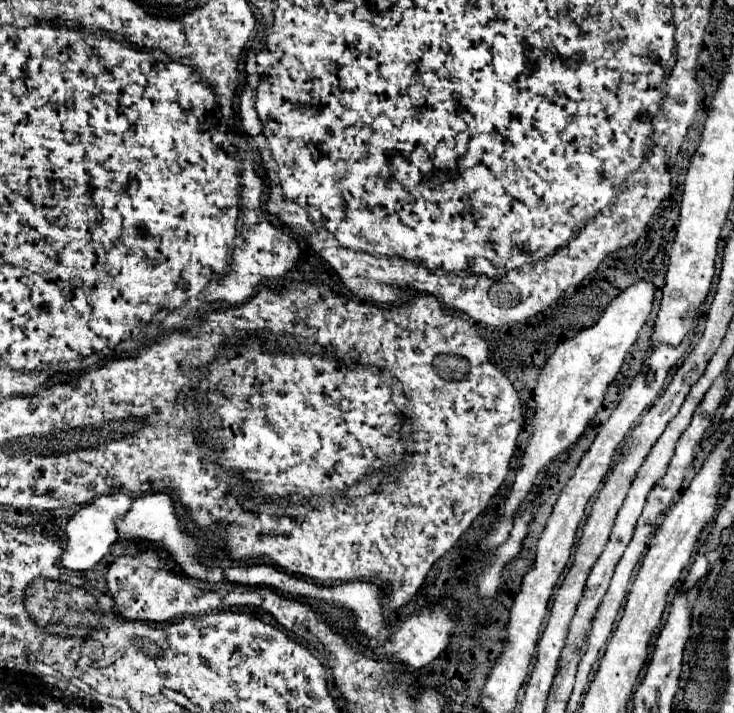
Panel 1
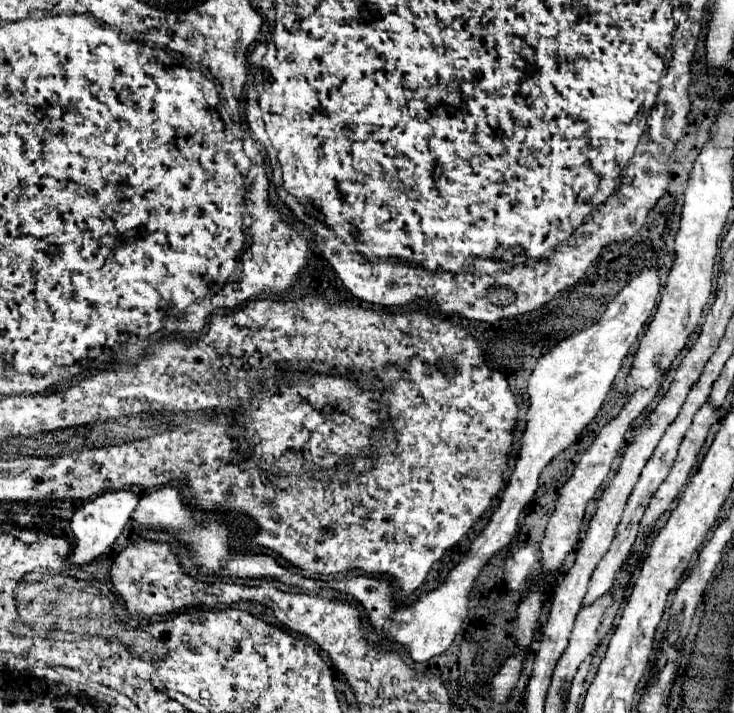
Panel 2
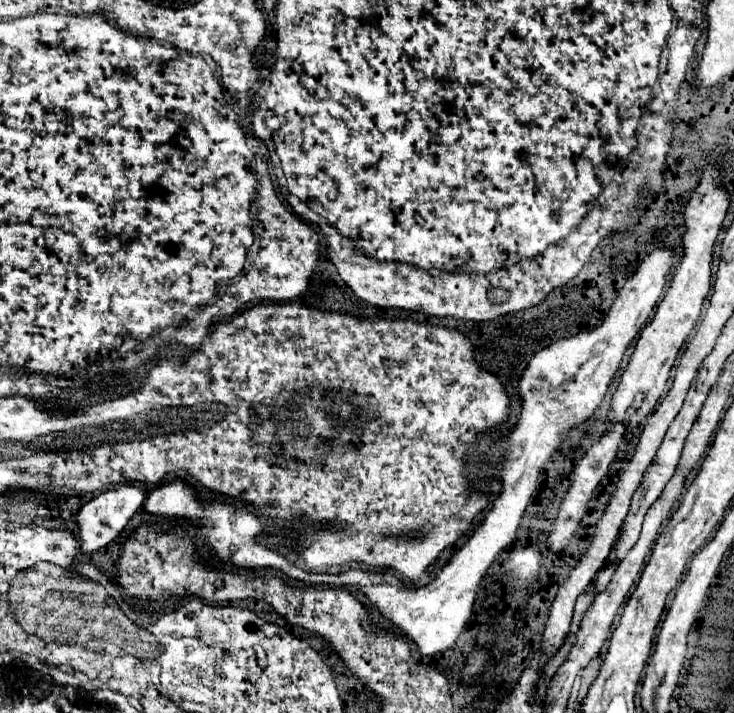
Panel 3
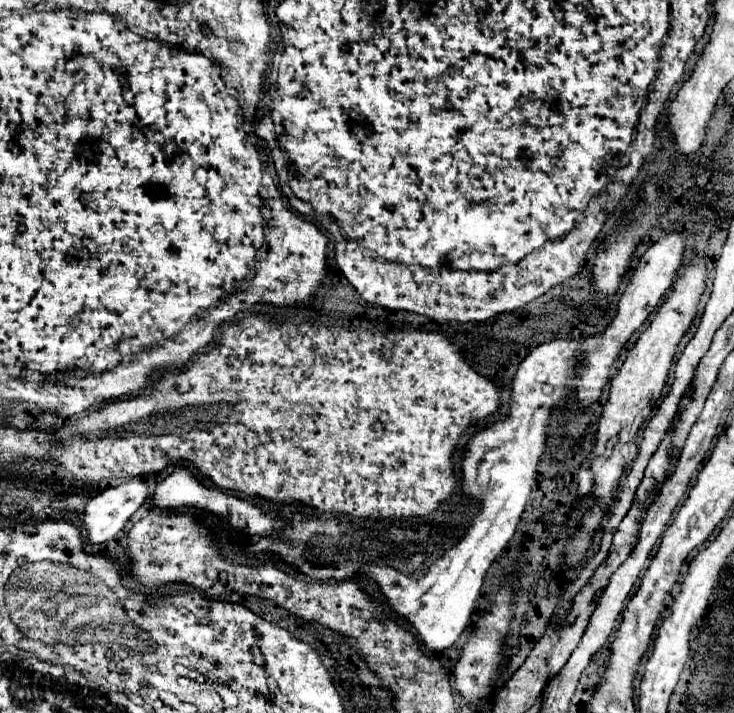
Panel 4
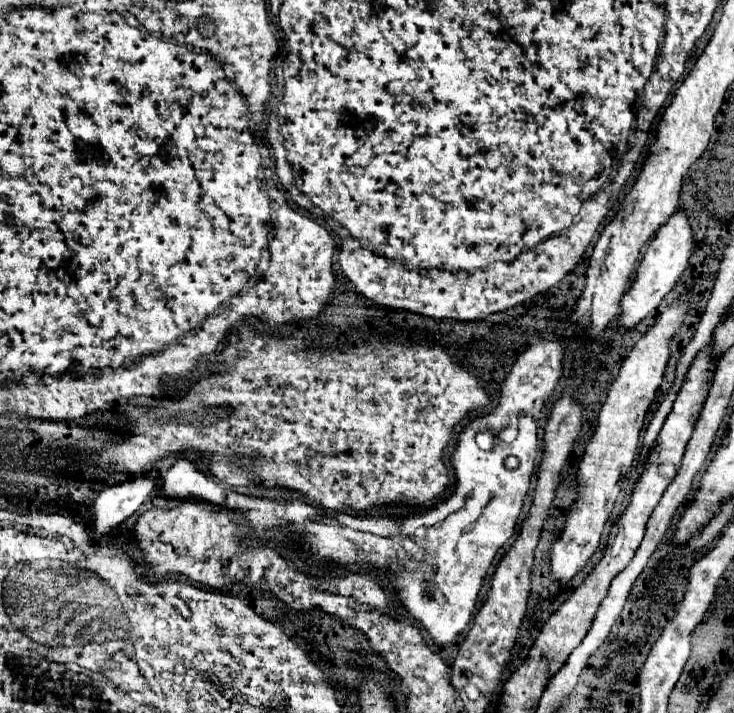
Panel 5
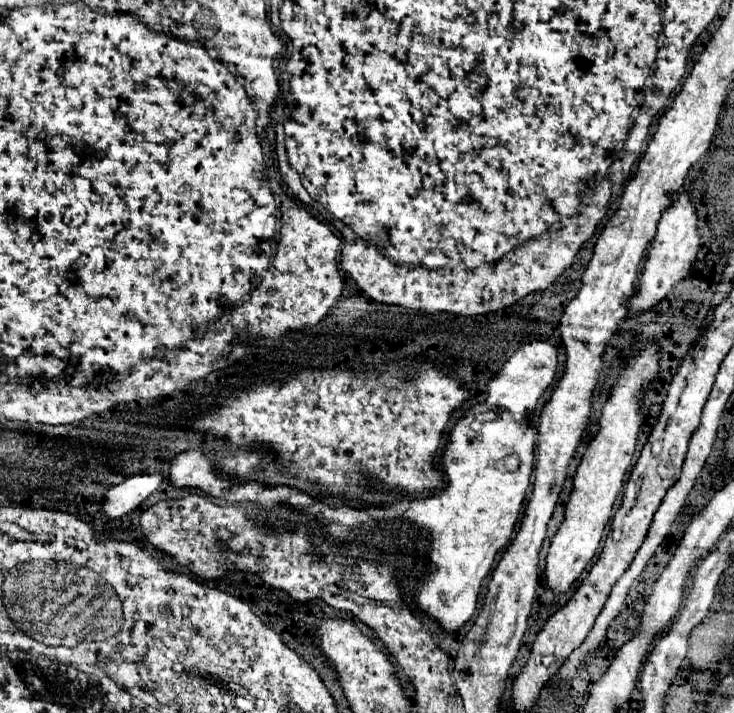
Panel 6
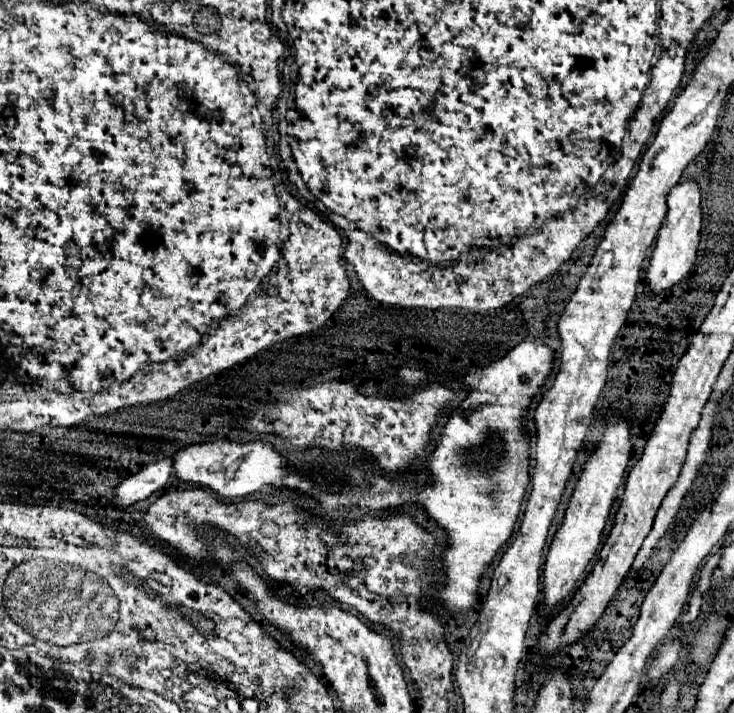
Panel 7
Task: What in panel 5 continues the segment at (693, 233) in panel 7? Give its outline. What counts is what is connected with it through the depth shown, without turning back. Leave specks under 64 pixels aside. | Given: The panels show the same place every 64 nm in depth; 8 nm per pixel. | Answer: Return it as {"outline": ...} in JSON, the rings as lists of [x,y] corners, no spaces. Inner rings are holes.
{"outline":[[[678,208],[666,220],[666,224],[660,226],[658,234],[650,242],[642,262],[636,268],[634,284],[620,302],[620,306],[622,306],[622,316],[618,320],[620,328],[634,328],[642,318],[646,318],[650,312],[654,312],[658,308],[658,304],[664,300],[664,296],[674,288],[674,284],[686,272],[690,256],[694,254],[694,248],[696,248],[696,242],[694,242],[694,234],[692,234],[692,228],[688,222],[688,214],[684,208]]]}

